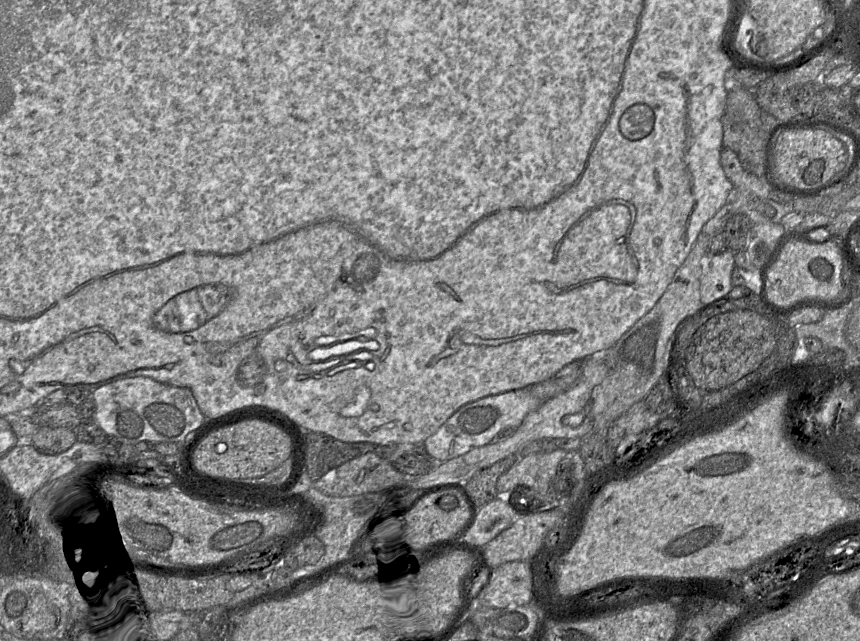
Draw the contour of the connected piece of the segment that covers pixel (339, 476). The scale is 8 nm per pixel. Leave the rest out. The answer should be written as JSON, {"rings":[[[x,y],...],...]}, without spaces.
{"rings":[[[372,452],[354,458],[330,470],[314,487],[323,494],[349,497],[388,492],[401,484],[401,474],[386,459]]]}

